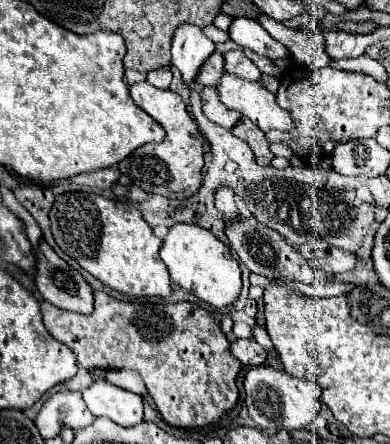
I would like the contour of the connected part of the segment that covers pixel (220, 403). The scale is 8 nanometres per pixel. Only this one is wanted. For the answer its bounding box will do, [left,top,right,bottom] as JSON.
[41,292,241,428]

